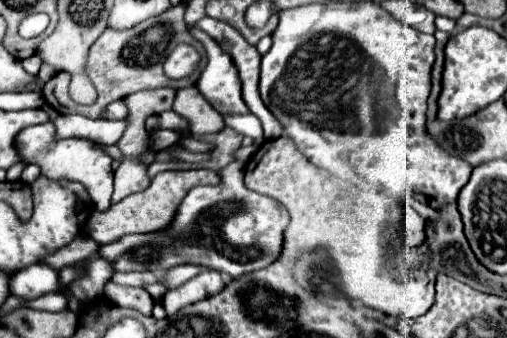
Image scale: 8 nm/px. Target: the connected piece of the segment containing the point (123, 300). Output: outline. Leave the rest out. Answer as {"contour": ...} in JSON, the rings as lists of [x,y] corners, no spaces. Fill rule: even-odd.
{"contour":[[[108,282],[104,287],[104,296],[116,306],[132,308],[146,316],[152,314],[154,300],[144,288],[120,288],[120,286],[112,286]]]}

